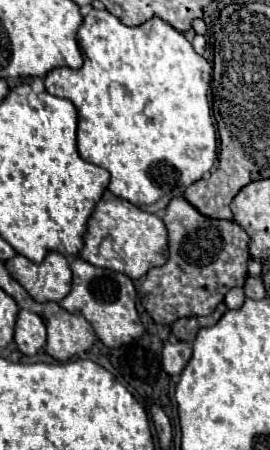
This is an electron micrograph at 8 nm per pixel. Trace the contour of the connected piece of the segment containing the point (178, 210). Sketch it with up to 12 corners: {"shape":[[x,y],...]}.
{"shape":[[186,199],[166,207],[170,255],[146,273],[156,323],[212,315],[248,277],[248,235]]}

